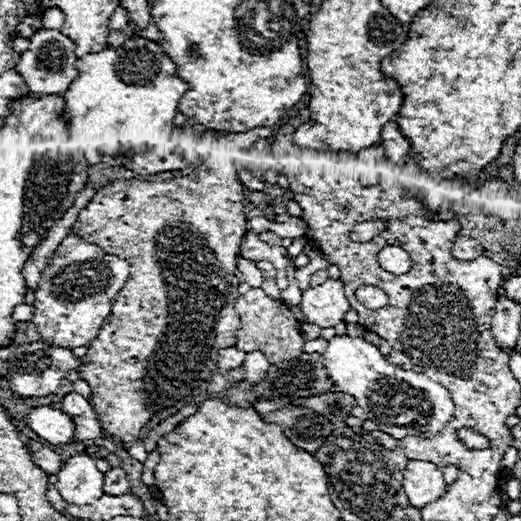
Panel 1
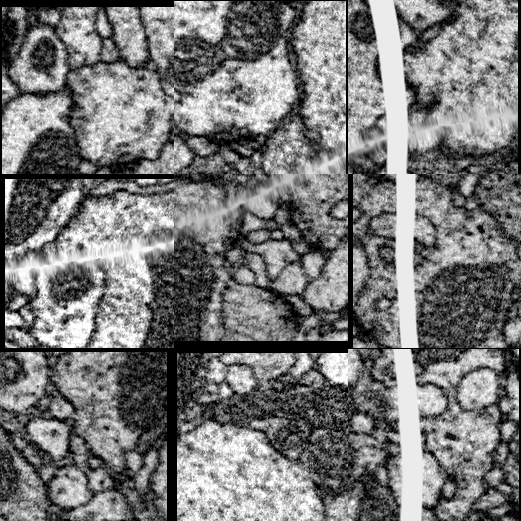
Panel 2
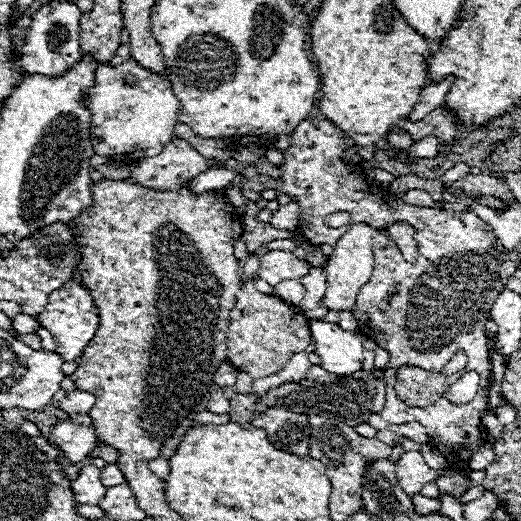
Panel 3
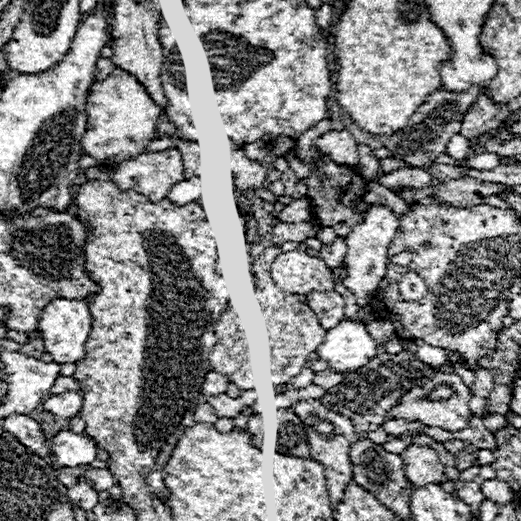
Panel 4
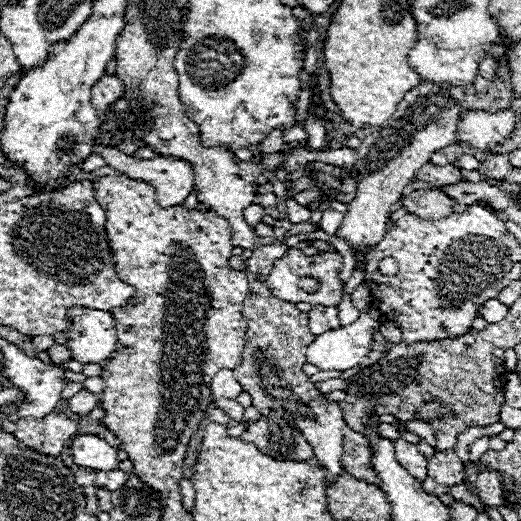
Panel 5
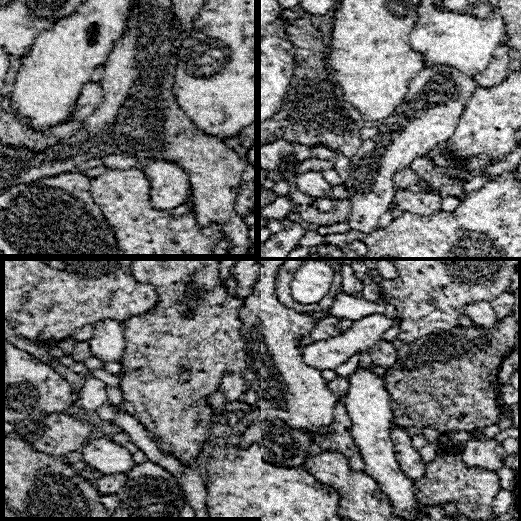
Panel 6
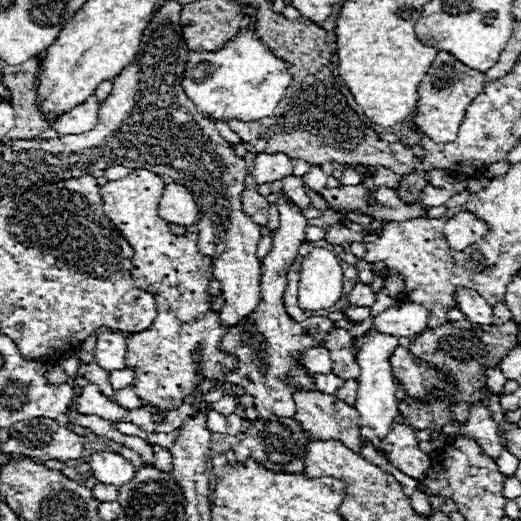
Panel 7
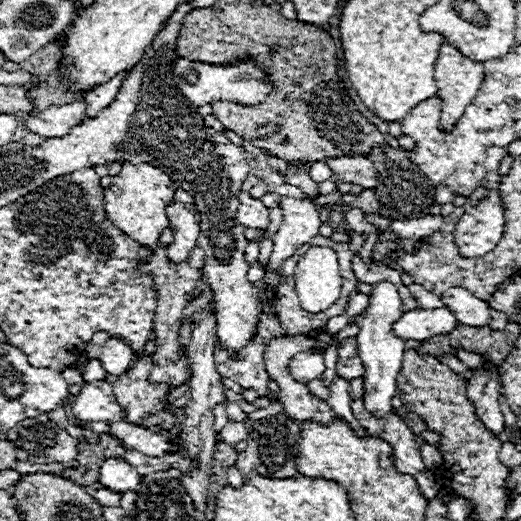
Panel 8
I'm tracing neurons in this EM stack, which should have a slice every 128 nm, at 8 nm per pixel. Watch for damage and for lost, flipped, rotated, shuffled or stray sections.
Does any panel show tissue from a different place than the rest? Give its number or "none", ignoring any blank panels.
none

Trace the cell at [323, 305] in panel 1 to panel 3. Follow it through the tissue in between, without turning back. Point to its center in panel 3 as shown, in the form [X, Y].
[352, 265]

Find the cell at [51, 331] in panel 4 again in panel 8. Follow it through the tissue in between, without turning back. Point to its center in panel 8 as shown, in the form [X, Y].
[117, 357]

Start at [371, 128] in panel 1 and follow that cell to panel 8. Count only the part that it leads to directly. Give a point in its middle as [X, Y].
[390, 62]

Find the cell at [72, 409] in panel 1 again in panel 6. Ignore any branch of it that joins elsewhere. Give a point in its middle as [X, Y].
[93, 395]

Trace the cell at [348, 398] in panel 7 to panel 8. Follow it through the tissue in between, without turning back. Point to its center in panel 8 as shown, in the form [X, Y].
[408, 455]

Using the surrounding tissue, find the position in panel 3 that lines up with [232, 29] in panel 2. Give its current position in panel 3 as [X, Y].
[247, 27]

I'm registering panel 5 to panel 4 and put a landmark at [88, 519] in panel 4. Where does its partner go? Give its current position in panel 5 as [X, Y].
[100, 517]

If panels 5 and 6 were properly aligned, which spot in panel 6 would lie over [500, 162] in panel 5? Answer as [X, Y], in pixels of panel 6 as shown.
[499, 158]

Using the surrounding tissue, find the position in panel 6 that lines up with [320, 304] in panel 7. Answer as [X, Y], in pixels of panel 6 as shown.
[317, 304]

